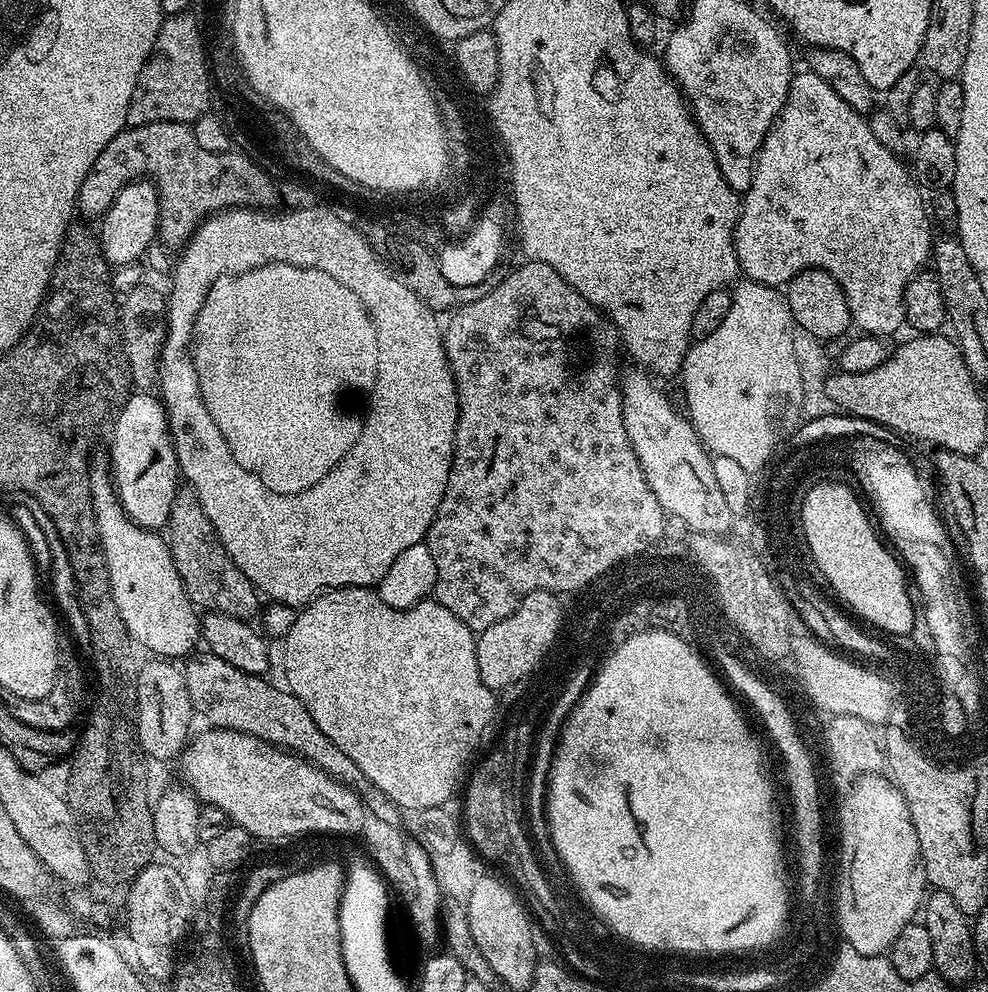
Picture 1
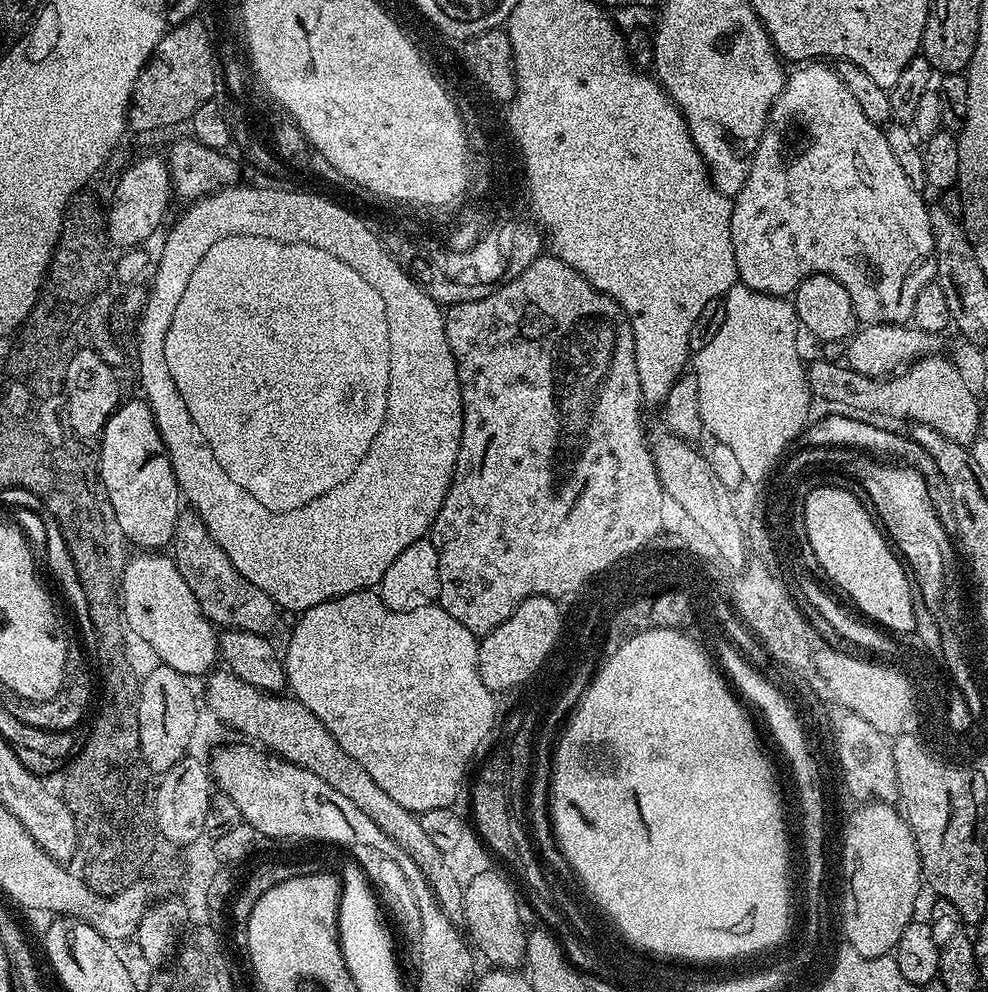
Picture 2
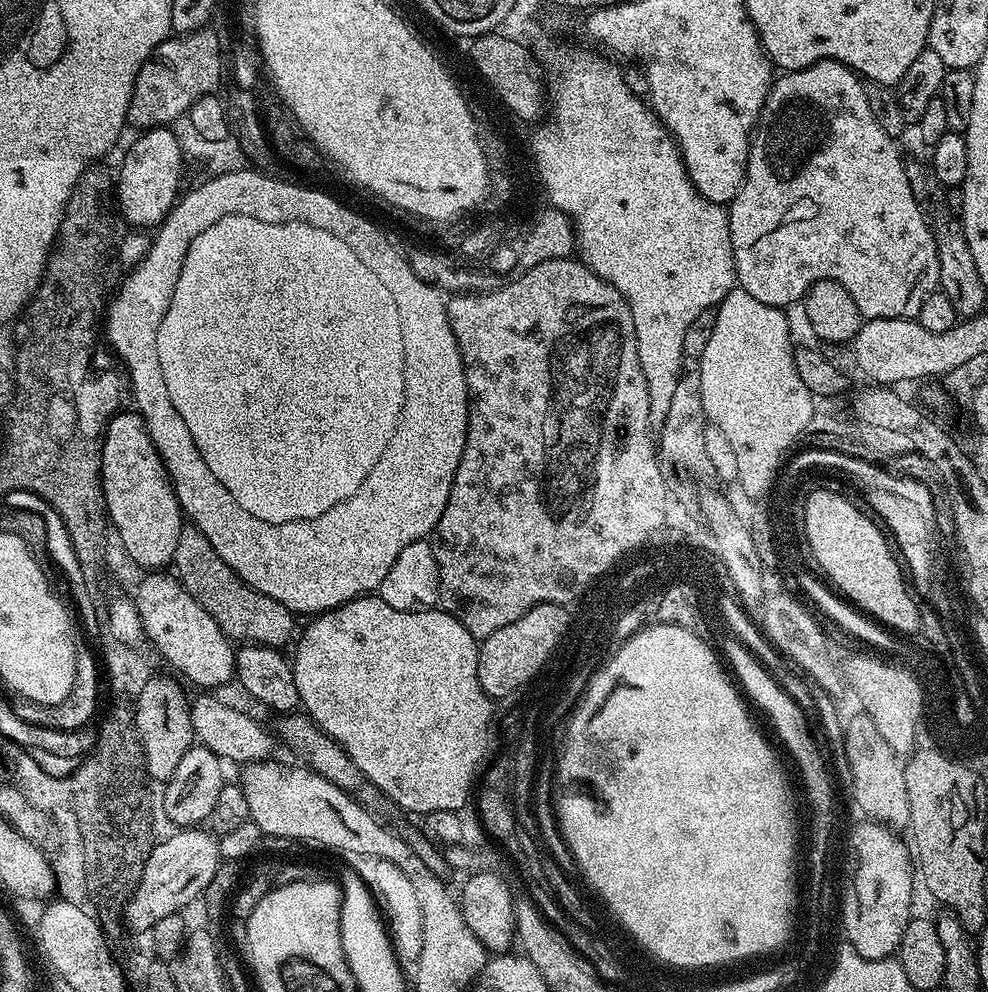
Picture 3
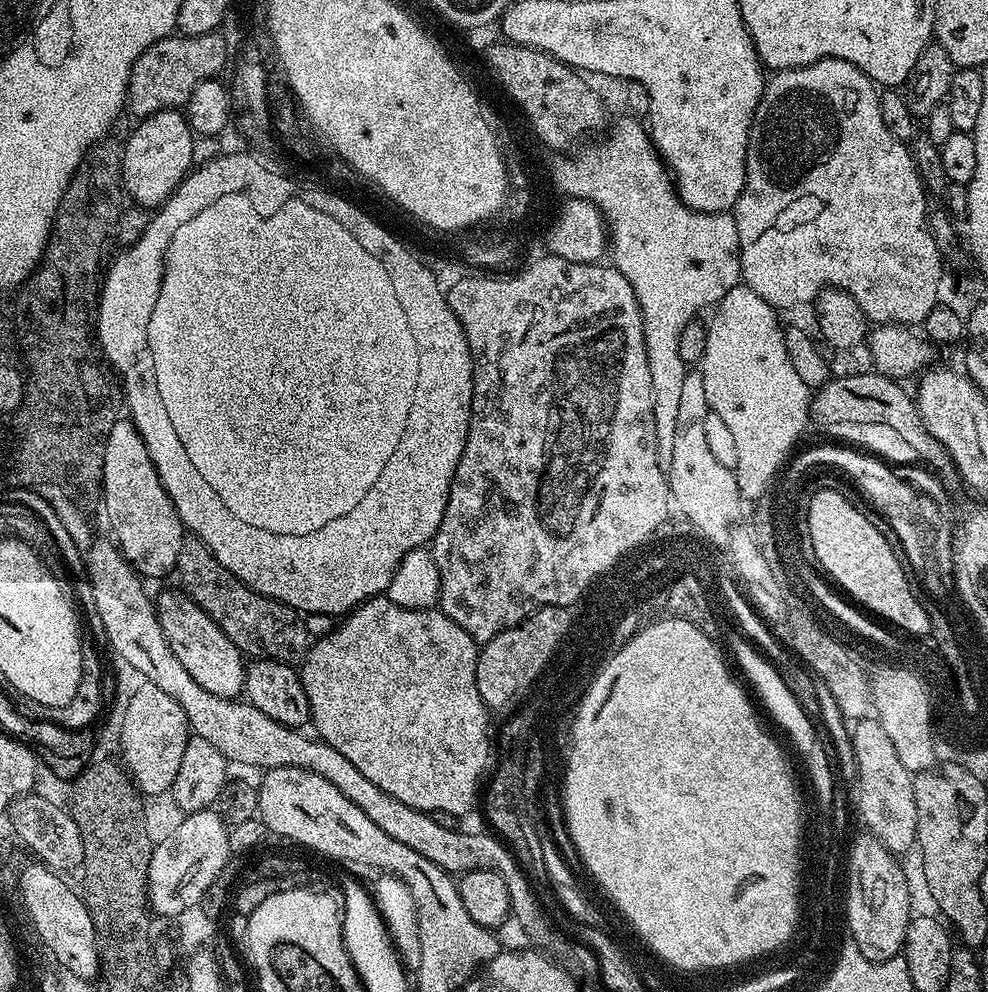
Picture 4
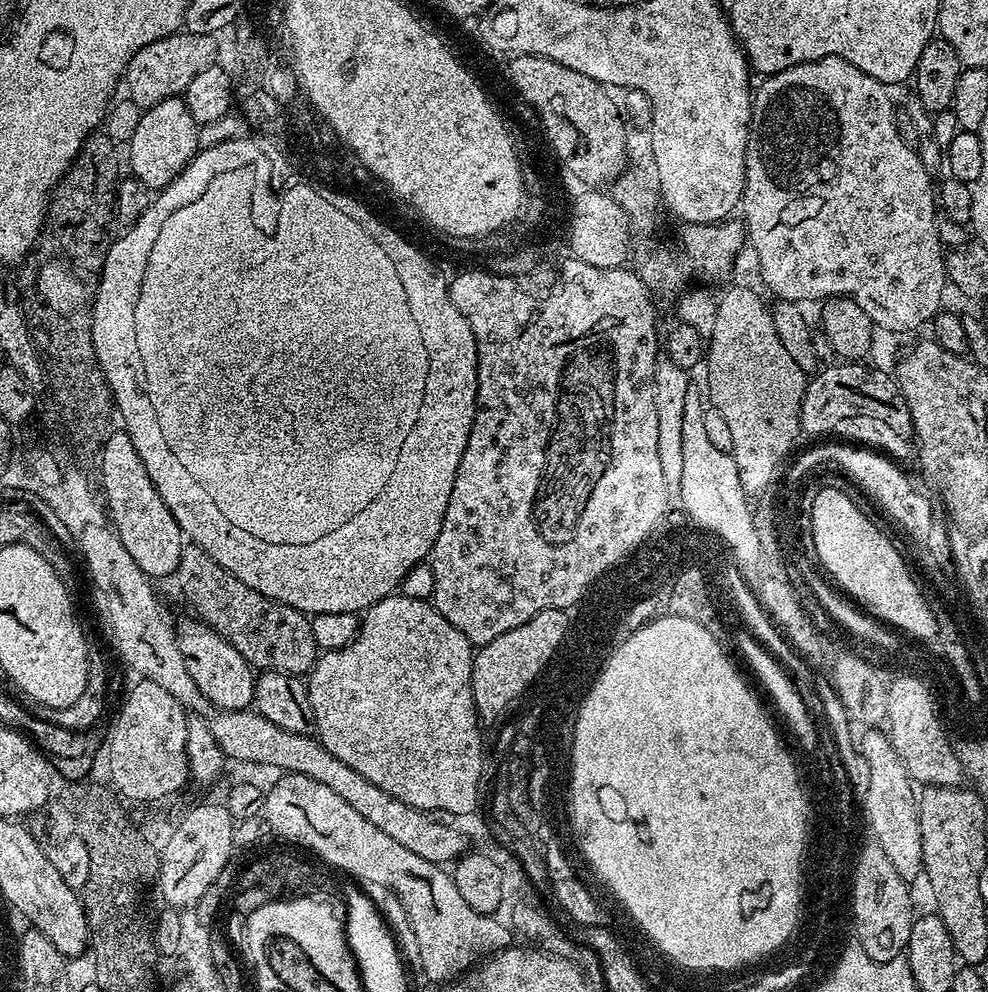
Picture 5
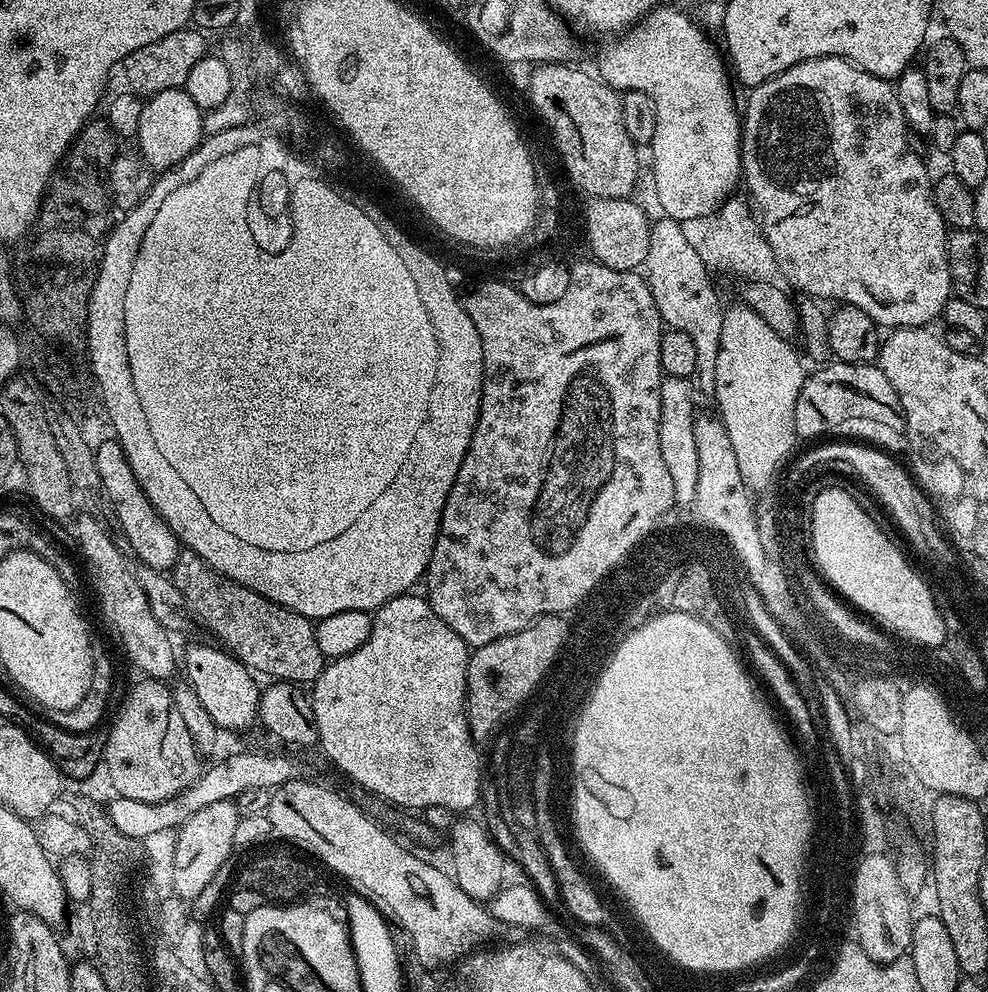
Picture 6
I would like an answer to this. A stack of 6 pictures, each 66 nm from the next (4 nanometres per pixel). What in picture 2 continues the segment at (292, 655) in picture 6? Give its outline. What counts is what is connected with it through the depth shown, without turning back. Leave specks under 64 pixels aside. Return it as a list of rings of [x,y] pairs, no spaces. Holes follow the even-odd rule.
[[[195,510],[181,511],[174,526],[170,555],[178,566],[178,574],[186,578],[190,594],[198,598],[198,606],[203,610],[204,617],[212,621],[213,625],[224,630],[237,628],[239,632],[271,633],[278,615],[276,603],[265,592],[258,590],[252,580],[238,574],[234,562],[226,558],[226,550],[214,542],[210,530],[206,530],[206,522],[202,522]]]

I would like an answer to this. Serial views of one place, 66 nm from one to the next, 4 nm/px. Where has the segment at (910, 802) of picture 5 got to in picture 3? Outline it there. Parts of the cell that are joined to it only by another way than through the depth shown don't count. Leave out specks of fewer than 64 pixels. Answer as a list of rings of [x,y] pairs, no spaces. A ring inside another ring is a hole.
[[[868,715],[849,717],[845,721],[843,734],[845,754],[860,804],[878,816],[880,824],[894,830],[905,829],[910,818],[910,802],[901,757],[892,750],[881,729]]]

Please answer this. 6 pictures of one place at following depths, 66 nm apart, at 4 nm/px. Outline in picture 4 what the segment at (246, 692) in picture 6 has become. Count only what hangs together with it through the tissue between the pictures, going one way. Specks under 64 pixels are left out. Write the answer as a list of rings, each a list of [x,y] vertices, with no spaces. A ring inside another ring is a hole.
[[[183,591],[164,592],[155,597],[156,617],[160,623],[162,634],[174,650],[174,658],[182,662],[182,666],[206,690],[215,696],[221,696],[224,700],[239,697],[244,690],[244,669],[246,660],[242,653],[222,634],[222,630],[190,597]]]

